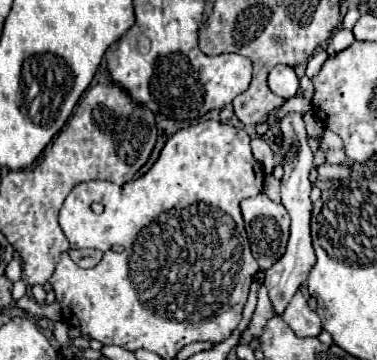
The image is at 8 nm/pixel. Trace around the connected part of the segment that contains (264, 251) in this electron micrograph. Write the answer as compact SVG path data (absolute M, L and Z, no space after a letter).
M259 194L241 202L245 230L251 242L253 258L261 272L267 272L283 254L289 242L289 214L283 204Z

